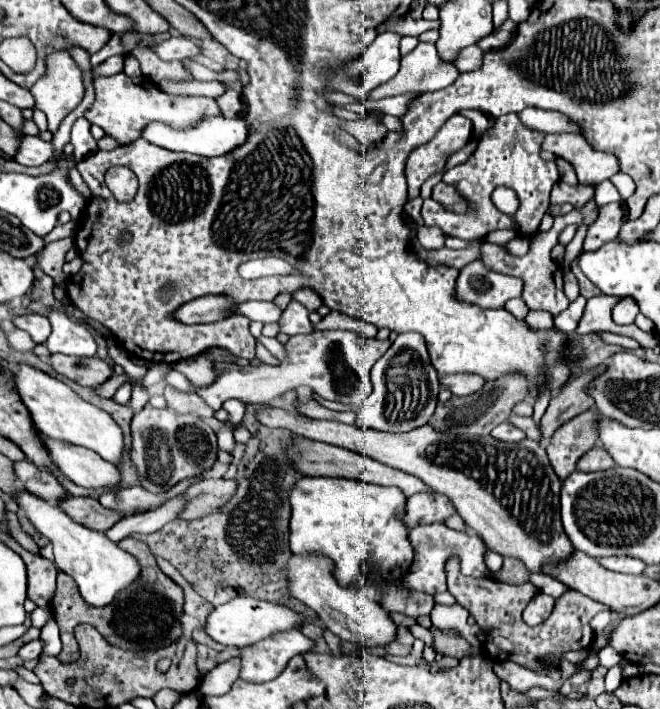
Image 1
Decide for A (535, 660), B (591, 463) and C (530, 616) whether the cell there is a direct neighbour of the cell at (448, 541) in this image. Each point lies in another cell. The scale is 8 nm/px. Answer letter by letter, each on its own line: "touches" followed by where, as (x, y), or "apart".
A: touches (460, 570)
B: apart
C: apart

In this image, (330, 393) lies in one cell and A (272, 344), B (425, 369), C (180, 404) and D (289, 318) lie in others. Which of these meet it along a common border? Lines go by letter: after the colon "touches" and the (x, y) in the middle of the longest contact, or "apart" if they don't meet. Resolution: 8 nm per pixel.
A: touches (285, 352)
B: touches (370, 378)
C: touches (205, 403)
D: touches (302, 333)

